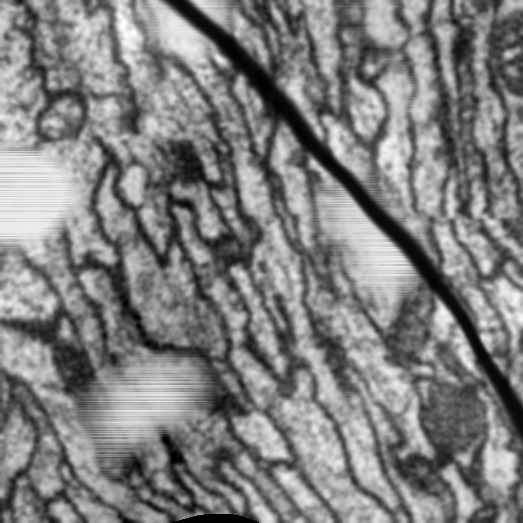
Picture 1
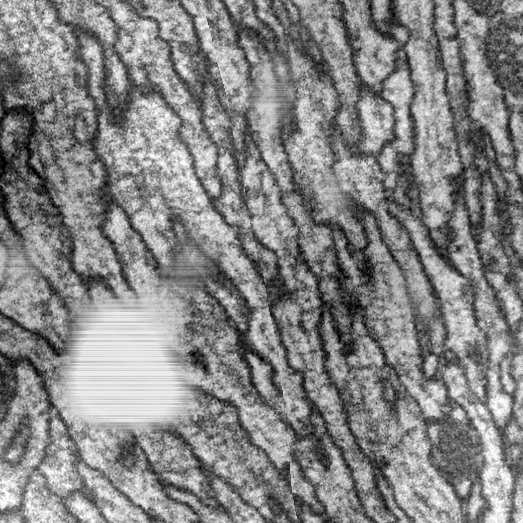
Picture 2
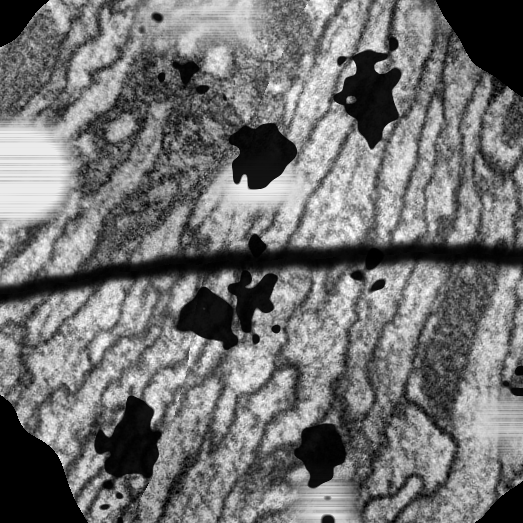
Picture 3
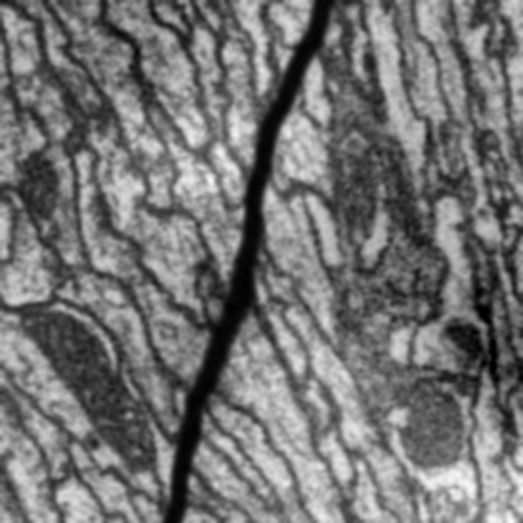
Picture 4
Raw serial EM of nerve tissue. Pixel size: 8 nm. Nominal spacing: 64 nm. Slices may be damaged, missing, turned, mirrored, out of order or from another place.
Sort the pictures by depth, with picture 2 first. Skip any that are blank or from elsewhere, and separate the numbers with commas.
2, 1, 3, 4

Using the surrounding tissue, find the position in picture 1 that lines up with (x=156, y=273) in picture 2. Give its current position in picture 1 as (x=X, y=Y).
(x=155, y=275)

